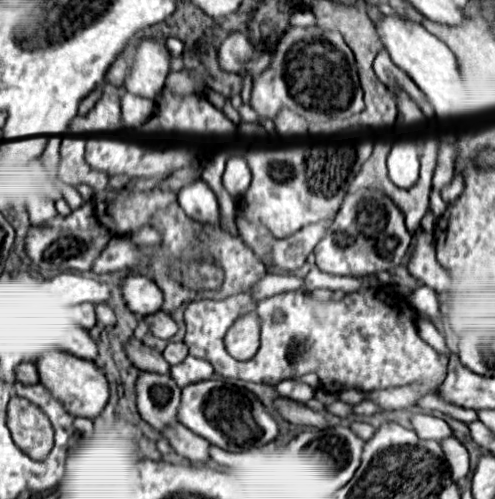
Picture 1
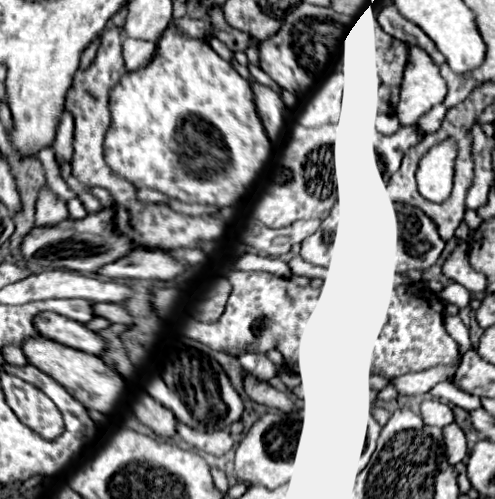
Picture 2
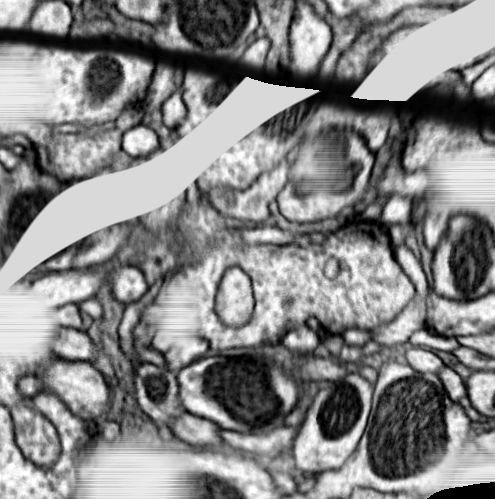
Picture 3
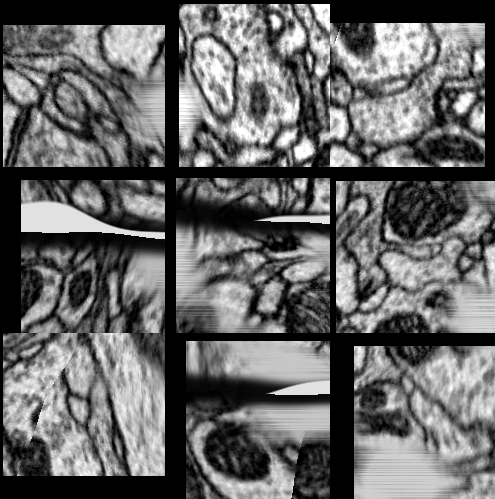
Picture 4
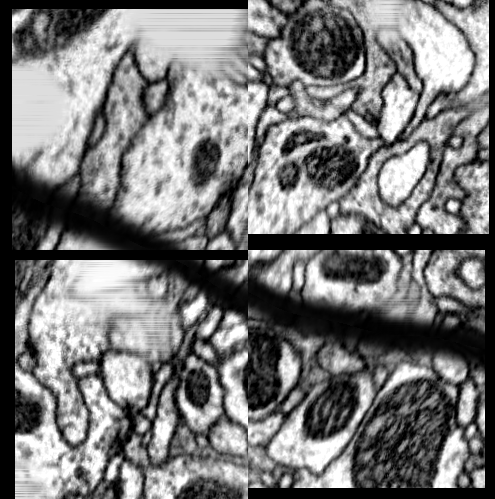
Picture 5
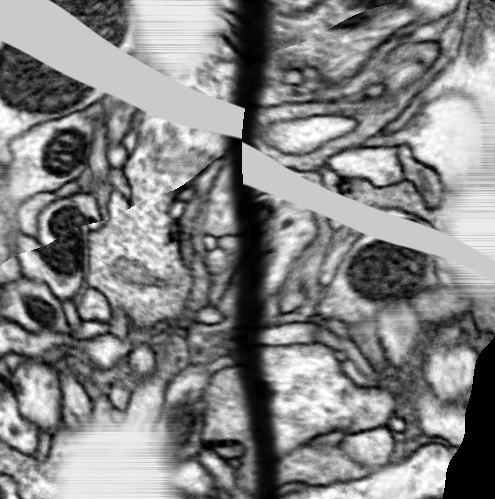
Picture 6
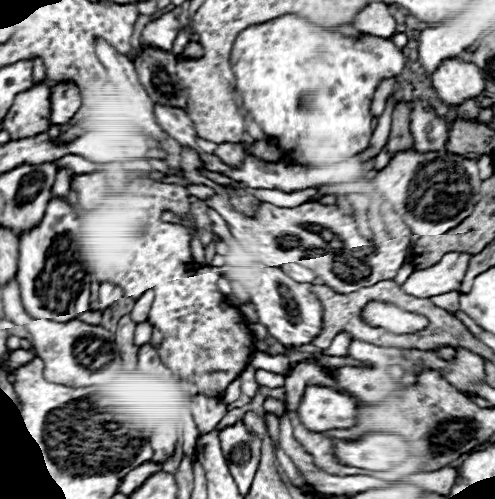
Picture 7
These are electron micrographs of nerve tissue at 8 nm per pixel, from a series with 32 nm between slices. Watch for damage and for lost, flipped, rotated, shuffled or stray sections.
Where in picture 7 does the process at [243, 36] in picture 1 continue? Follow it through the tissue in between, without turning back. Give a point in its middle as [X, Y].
[429, 133]

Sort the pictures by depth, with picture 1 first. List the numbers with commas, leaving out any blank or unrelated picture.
1, 2, 3, 4, 5, 6, 7

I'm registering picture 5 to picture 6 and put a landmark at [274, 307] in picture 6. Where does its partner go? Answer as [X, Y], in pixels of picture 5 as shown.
[280, 114]

